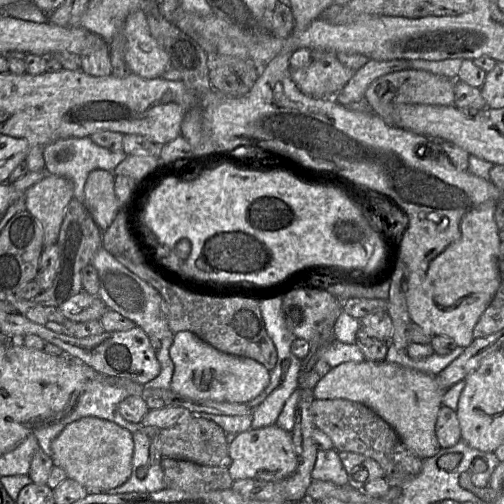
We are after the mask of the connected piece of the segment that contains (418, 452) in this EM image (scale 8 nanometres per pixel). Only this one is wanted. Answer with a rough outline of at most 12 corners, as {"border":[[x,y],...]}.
{"border":[[367,360],[331,368],[315,399],[367,406],[421,459],[441,448],[436,376]]}

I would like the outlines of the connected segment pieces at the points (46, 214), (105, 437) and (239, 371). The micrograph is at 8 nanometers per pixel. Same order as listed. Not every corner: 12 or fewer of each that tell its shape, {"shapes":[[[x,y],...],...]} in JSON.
{"shapes":[[[48,174],[25,191],[43,248],[57,244],[73,183]],[[93,416],[65,426],[51,458],[89,493],[124,484],[132,433]],[[174,334],[170,389],[248,403],[269,384],[259,362]]]}

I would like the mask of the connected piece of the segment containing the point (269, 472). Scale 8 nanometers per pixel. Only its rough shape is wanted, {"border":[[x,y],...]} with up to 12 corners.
{"border":[[276,424],[236,434],[234,481],[277,481],[297,467],[291,433]]}

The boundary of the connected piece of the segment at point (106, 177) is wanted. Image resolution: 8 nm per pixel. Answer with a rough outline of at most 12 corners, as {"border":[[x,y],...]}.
{"border":[[92,170],[84,205],[101,231],[119,212],[113,173]]}

